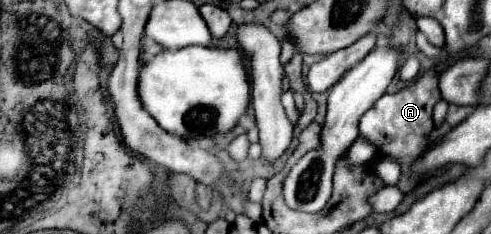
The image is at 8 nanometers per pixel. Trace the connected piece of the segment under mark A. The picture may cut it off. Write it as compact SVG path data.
M443 61L439 63L433 71L425 73L419 81L411 83L409 87L389 95L385 93L367 113L363 113L361 121L359 121L359 131L361 135L365 135L369 141L375 143L375 147L379 149L379 155L391 155L395 159L401 161L401 179L399 179L399 187L403 189L403 193L409 193L417 181L411 177L409 173L409 165L427 149L429 141L427 135L433 129L433 105L441 99L439 91L437 91L437 73L443 71L445 65L451 65L453 61Z

